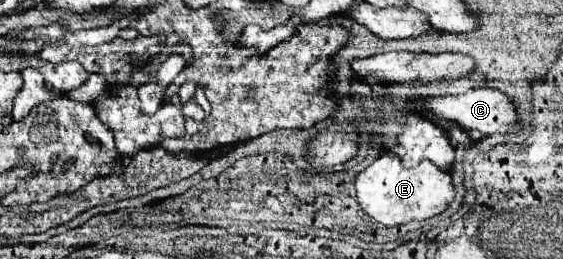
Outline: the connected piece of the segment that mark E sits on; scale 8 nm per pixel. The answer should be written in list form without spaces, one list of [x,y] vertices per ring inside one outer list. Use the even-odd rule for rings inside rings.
[[[382,153],[374,163],[370,163],[370,167],[356,175],[356,193],[364,213],[384,227],[394,227],[444,211],[454,197],[454,187],[450,173],[440,171],[428,159],[424,159],[416,169],[404,169],[396,155]]]

